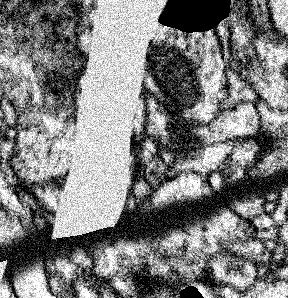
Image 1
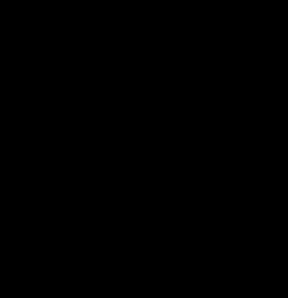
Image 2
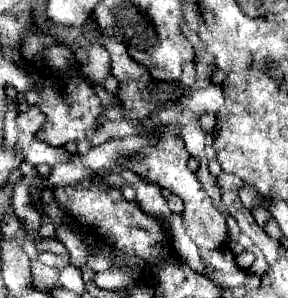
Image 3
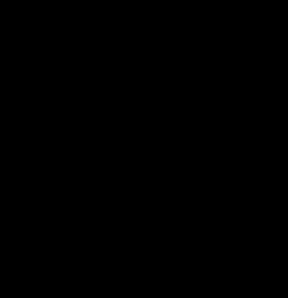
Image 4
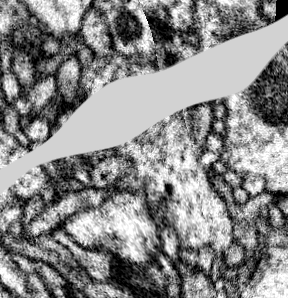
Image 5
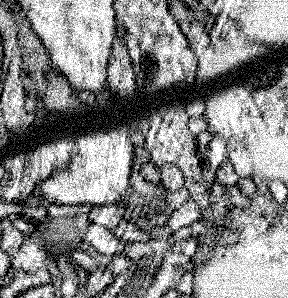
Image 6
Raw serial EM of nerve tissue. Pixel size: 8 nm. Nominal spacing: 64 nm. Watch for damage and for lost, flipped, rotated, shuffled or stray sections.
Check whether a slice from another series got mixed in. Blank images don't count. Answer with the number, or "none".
none

